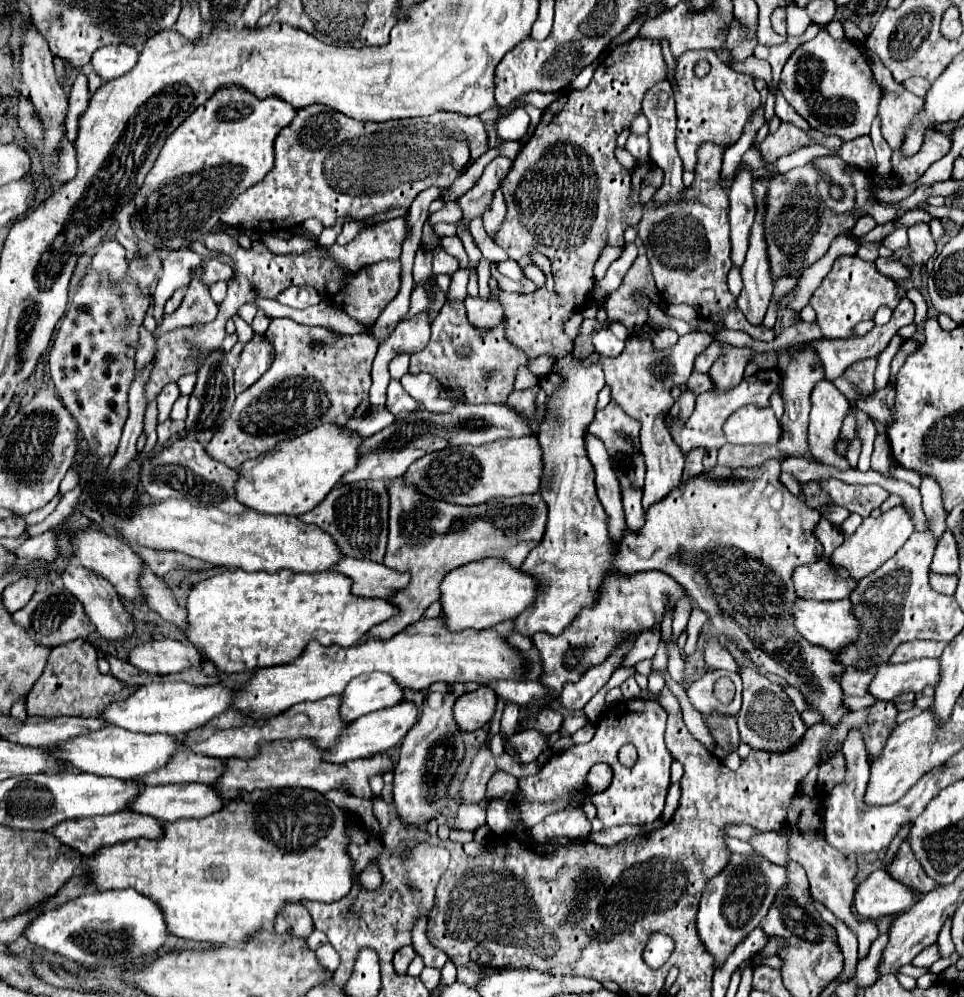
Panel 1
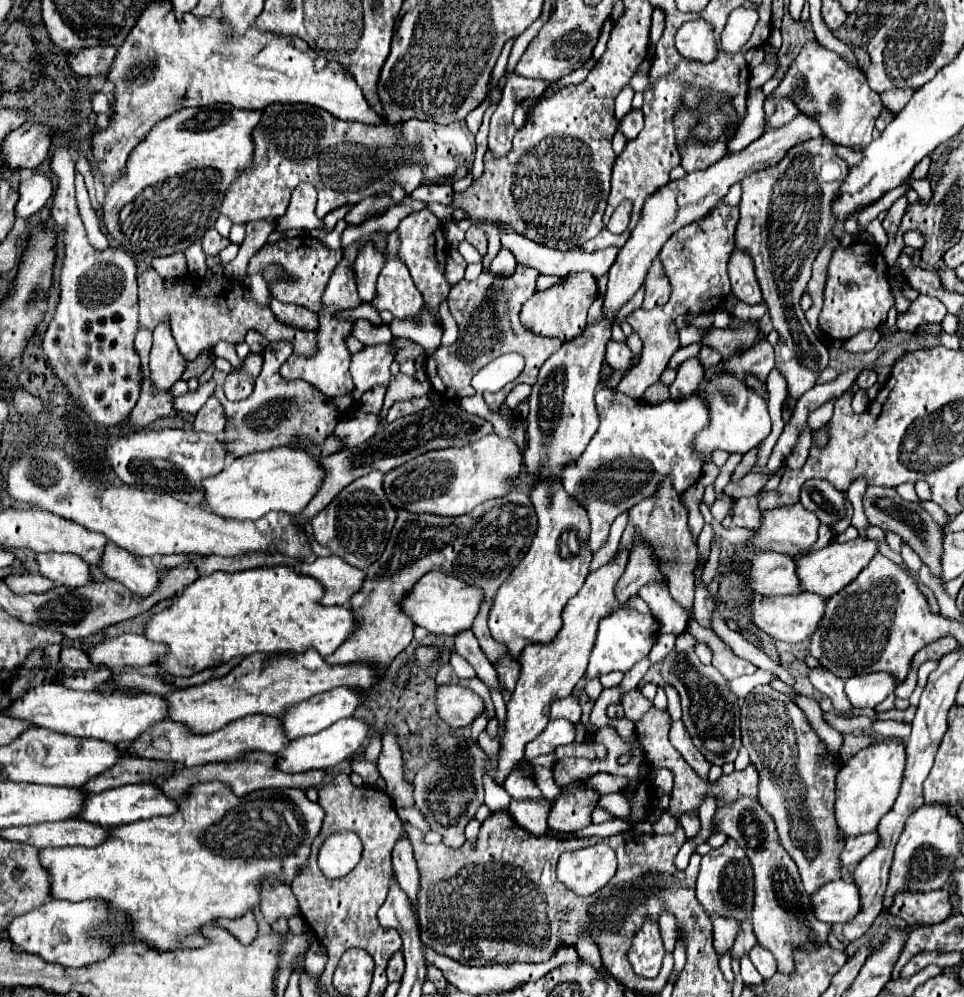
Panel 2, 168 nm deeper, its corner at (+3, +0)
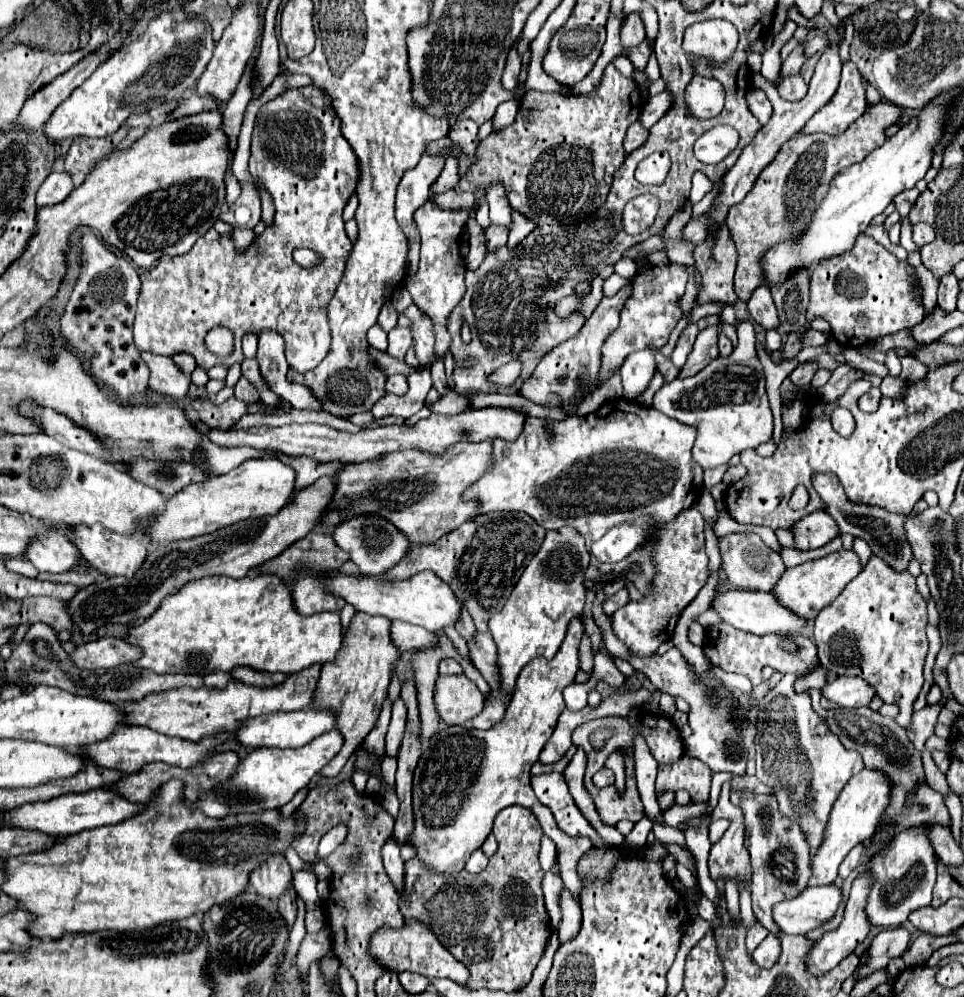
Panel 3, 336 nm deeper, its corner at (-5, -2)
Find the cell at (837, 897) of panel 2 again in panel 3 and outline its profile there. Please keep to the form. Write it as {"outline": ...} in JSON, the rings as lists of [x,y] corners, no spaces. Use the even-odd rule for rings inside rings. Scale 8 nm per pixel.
{"outline":[[[835,884],[805,888],[797,898],[779,902],[773,908],[773,918],[785,934],[807,934],[831,920],[841,904],[843,894]]]}

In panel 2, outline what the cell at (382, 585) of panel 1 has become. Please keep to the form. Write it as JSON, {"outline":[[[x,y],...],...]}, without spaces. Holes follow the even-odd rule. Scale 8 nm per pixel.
{"outline":[[[339,556],[315,558],[311,562],[303,562],[299,566],[299,574],[315,578],[323,586],[325,594],[319,600],[319,604],[323,606],[335,606],[335,604],[341,606],[349,602],[349,598],[357,592],[357,586],[363,584],[361,578],[365,578],[365,574],[359,568],[349,566]]]}

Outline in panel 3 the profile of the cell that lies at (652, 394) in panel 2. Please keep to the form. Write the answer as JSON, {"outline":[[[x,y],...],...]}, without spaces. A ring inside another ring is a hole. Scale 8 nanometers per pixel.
{"outline":[[[737,322],[739,344],[727,358],[713,360],[699,374],[673,380],[653,396],[653,408],[683,422],[697,426],[699,436],[691,450],[693,460],[703,468],[717,468],[747,448],[757,448],[773,436],[773,416],[765,390],[763,366],[755,352],[755,332],[751,322]]]}

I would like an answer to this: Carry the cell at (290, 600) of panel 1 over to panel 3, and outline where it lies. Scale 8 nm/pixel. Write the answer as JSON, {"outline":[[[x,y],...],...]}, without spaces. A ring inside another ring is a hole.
{"outline":[[[257,574],[245,578],[209,576],[185,584],[181,592],[167,596],[161,608],[143,624],[129,630],[127,642],[143,648],[143,658],[137,662],[139,668],[149,668],[157,674],[181,672],[181,674],[211,674],[229,672],[233,666],[251,666],[265,672],[295,674],[317,662],[325,664],[335,660],[337,648],[341,648],[341,618],[337,612],[321,612],[313,616],[301,616],[293,608],[291,588],[275,574]]]}

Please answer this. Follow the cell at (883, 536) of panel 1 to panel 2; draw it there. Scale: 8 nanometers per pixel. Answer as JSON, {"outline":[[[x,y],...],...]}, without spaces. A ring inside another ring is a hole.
{"outline":[[[849,540],[845,544],[839,542],[831,542],[821,550],[813,550],[809,554],[797,554],[793,556],[795,562],[795,574],[799,578],[799,586],[801,592],[809,592],[809,594],[817,594],[823,598],[829,598],[833,594],[837,594],[839,590],[843,590],[847,584],[851,584],[857,574],[869,564],[869,558],[873,558],[873,554],[877,554],[877,544],[873,540]]]}

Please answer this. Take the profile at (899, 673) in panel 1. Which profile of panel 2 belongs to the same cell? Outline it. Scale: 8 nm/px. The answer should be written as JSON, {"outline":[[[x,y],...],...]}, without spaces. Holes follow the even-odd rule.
{"outline":[[[885,672],[857,674],[845,682],[845,694],[853,708],[875,708],[893,690],[893,678],[885,676]]]}

